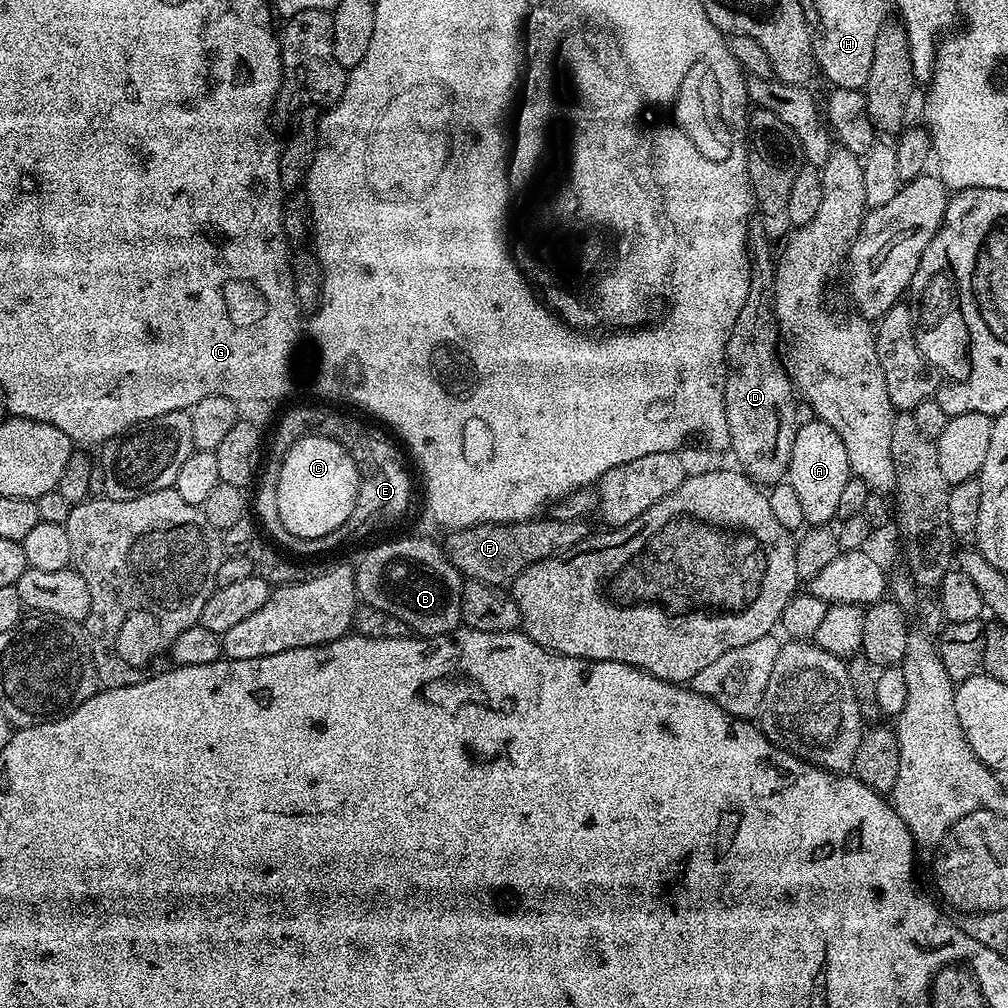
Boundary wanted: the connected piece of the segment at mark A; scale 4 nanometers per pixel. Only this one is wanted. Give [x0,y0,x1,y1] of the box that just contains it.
[786,418,852,526]

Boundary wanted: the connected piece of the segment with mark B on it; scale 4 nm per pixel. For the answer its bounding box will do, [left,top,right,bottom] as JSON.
[354,536,466,638]

